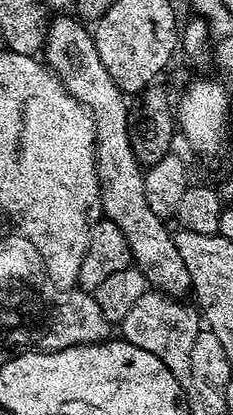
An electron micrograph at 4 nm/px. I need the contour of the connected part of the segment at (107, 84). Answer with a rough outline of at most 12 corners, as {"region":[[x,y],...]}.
{"region":[[77,16],[49,18],[46,68],[94,114],[102,212],[151,290],[191,292],[144,195],[132,109]]}

